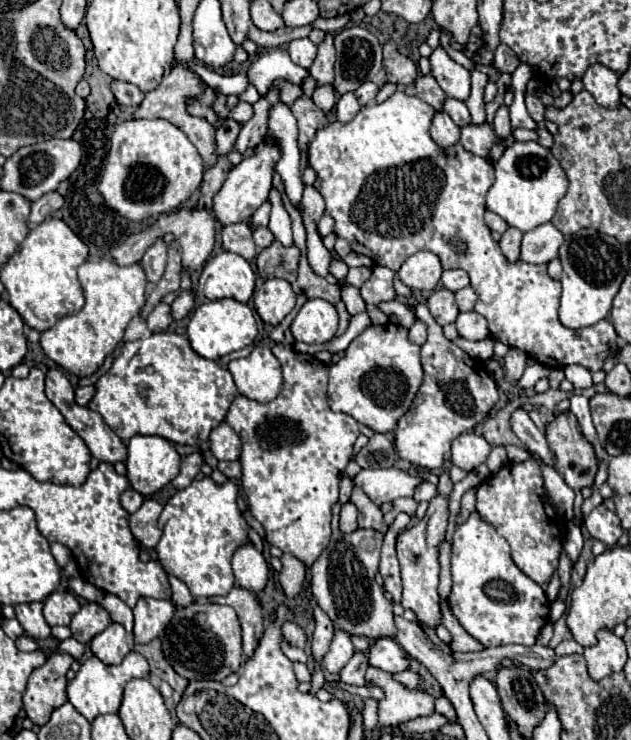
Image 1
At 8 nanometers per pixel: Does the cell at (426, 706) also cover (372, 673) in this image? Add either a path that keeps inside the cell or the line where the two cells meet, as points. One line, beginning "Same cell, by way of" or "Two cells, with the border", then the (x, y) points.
Same cell, by way of (415, 697)

